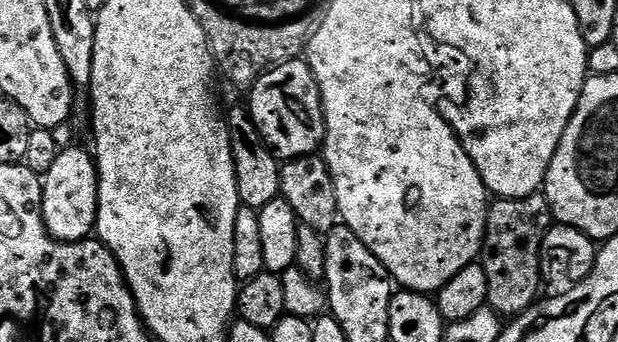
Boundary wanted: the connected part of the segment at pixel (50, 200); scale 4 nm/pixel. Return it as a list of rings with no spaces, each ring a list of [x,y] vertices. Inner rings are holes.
[[[65,147],[50,170],[43,173],[42,206],[44,225],[50,236],[56,240],[86,240],[96,227],[96,206],[100,199],[100,182],[96,161],[91,151]]]

